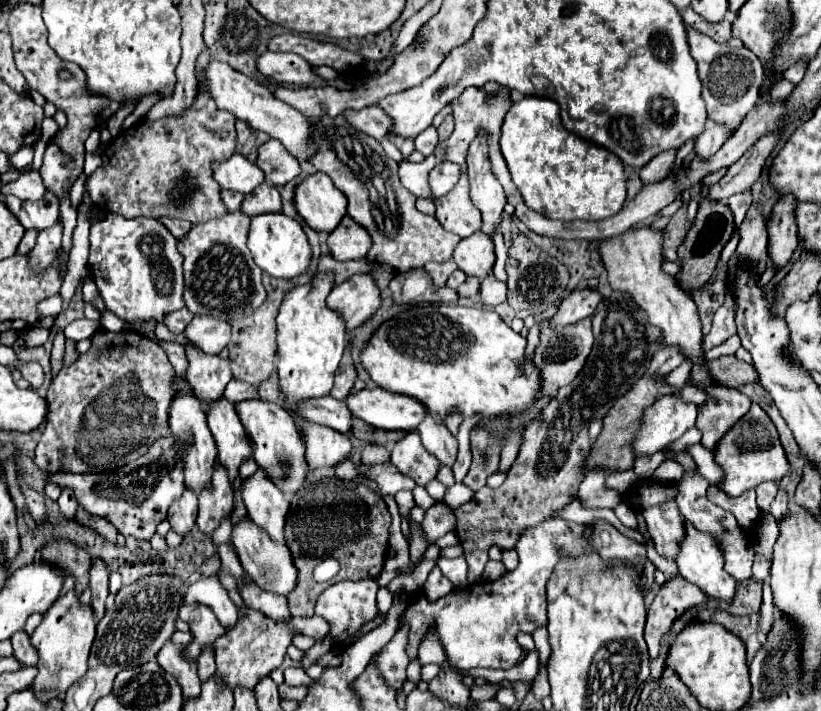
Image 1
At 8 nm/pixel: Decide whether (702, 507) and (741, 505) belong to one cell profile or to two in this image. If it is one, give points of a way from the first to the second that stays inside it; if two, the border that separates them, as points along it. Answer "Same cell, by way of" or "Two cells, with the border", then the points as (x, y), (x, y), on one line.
Two cells, with the border (709, 486), (707, 495), (710, 502), (731, 512), (738, 521), (739, 527), (742, 527), (743, 531), (750, 532)

